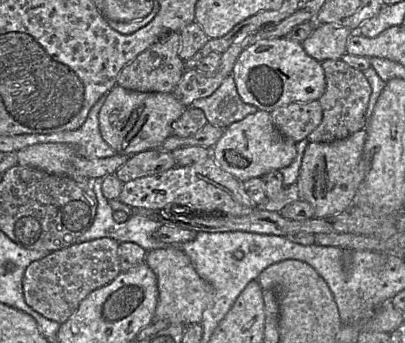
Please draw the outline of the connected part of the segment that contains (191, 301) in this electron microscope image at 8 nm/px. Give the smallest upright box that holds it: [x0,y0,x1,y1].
[145,245,212,326]

